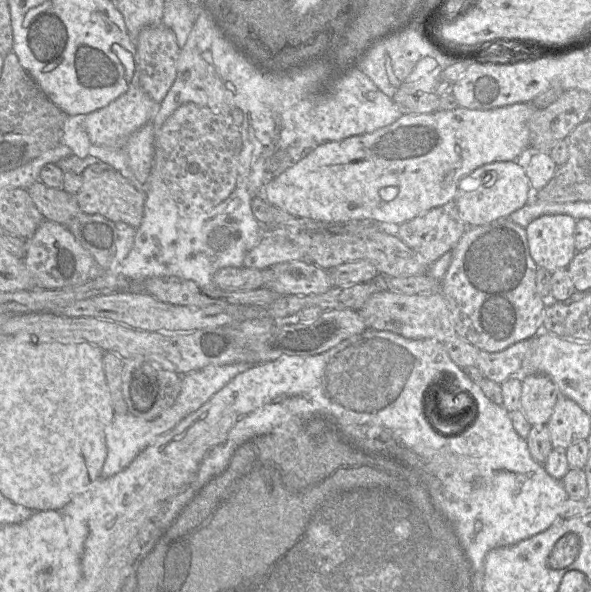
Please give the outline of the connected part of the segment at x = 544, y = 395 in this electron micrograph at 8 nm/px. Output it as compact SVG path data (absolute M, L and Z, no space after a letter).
M527 375L522 379L520 409L532 426L546 424L560 395L547 375Z

